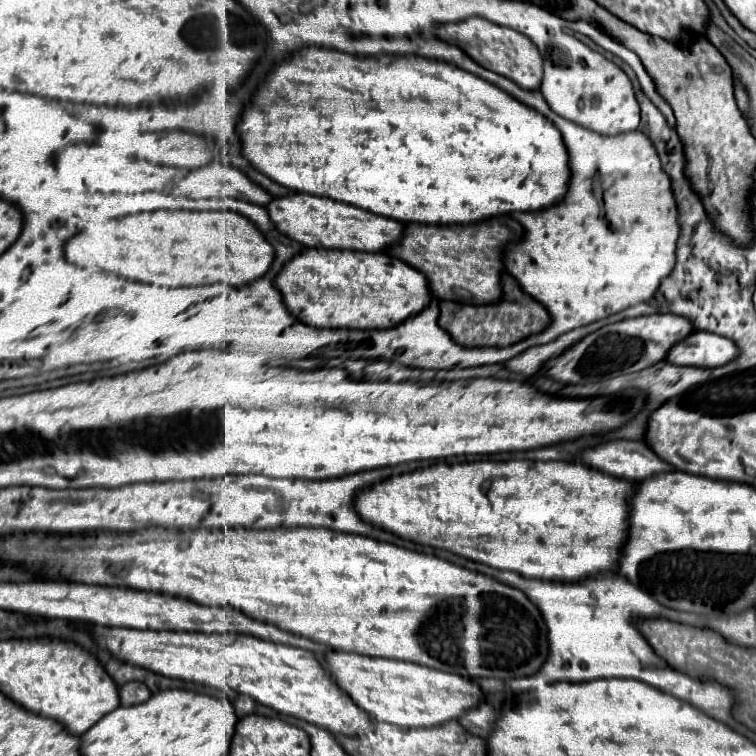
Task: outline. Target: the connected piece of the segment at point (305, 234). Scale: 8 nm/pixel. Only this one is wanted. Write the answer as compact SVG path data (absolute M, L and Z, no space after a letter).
M289 193L285 197L275 197L265 205L273 225L287 237L295 239L305 247L323 247L323 249L351 249L351 251L381 251L399 241L403 225L399 221L373 215L371 211L337 203L327 197Z

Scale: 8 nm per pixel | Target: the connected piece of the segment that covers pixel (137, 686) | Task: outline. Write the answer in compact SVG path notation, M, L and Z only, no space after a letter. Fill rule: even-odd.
M131 681L119 689L119 697L121 697L121 705L139 705L145 703L151 697L151 693L145 687L145 683Z

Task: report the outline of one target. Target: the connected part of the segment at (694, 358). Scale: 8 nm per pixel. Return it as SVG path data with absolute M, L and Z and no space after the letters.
M693 331L689 339L673 345L665 361L689 367L719 367L737 355L737 345L721 335L707 331Z

